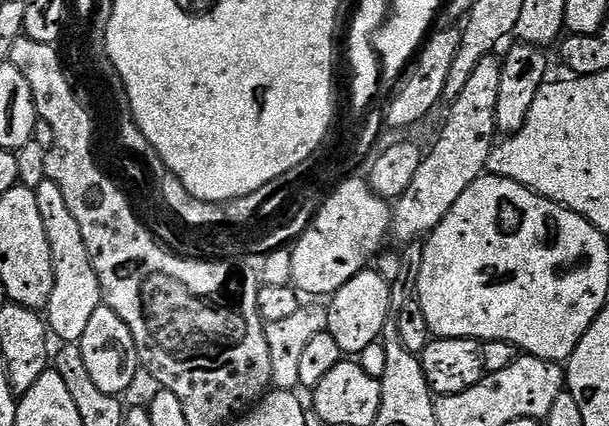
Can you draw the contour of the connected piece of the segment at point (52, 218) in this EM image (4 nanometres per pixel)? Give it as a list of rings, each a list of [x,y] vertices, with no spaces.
[[[44,179],[42,185],[34,188],[38,197],[38,213],[42,213],[42,225],[46,229],[46,241],[50,241],[50,253],[54,265],[54,289],[50,289],[50,301],[46,308],[48,330],[60,338],[61,344],[79,343],[94,309],[102,305],[98,273],[90,265],[90,253],[86,253],[86,241],[82,241],[82,228],[70,213],[62,197],[62,189],[54,181]]]

